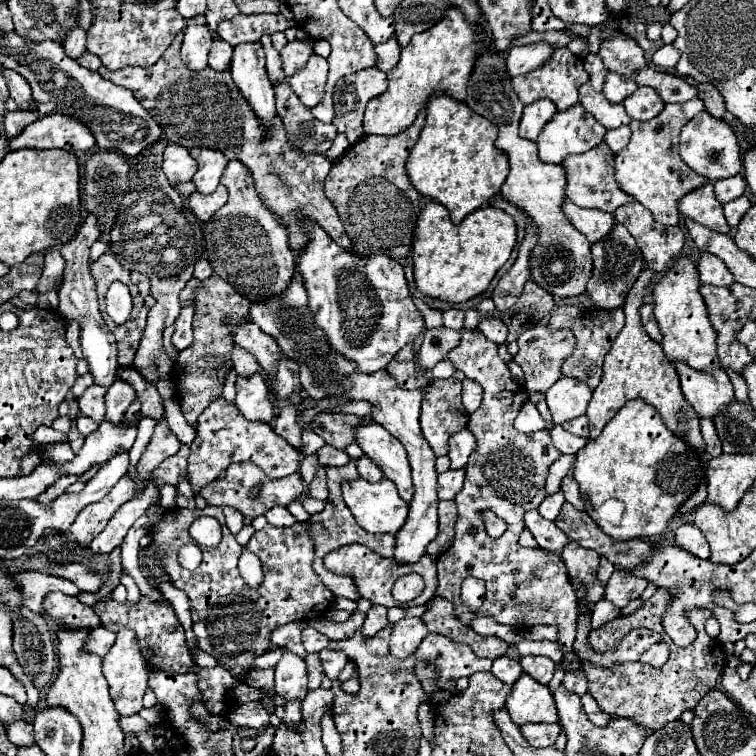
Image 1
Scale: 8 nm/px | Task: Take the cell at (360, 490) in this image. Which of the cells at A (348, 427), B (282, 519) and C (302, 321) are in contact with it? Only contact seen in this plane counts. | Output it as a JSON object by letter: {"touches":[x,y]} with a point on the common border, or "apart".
{"A":"apart","B":"apart","C":{"touches":[405,520]}}

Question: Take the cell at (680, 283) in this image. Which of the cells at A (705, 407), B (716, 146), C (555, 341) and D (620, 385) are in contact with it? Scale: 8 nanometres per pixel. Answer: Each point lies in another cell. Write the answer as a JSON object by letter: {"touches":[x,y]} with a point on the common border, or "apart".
{"A":{"touches":[696,368]},"B":"apart","C":"apart","D":{"touches":[664,353]}}

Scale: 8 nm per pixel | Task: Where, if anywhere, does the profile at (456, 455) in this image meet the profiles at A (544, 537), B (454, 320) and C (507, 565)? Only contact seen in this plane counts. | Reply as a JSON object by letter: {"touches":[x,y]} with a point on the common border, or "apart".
{"A":"apart","B":"apart","C":{"touches":[473,449]}}

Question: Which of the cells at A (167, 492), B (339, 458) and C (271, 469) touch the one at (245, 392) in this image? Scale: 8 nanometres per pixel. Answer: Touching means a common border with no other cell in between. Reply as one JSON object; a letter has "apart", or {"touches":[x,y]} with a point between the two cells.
{"A":"apart","B":"apart","C":{"touches":[250,420]}}

